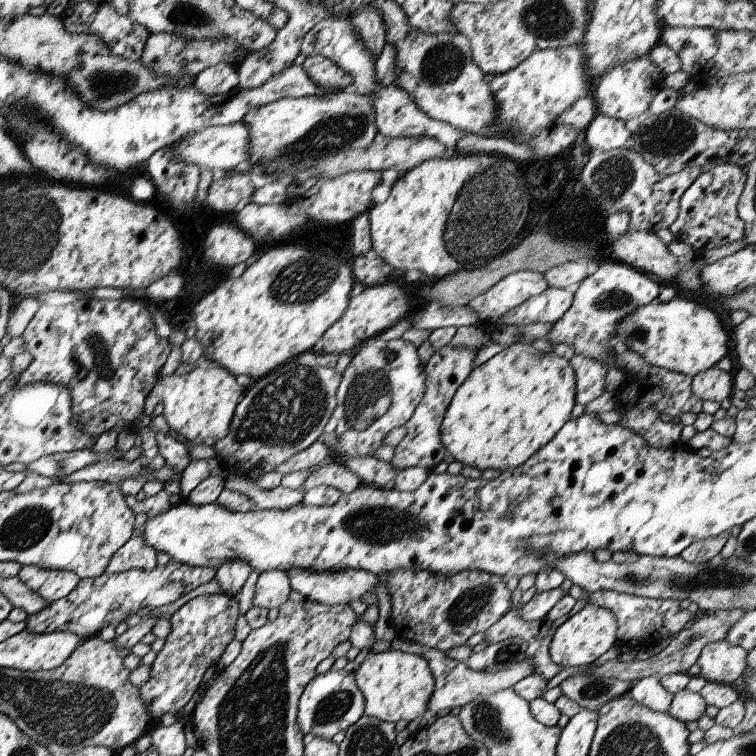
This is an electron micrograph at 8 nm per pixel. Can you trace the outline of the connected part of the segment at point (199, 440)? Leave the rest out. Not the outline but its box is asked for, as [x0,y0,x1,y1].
[144,364,245,446]

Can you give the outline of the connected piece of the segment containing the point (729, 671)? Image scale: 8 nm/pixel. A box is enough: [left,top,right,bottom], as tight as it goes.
[698,640,747,685]

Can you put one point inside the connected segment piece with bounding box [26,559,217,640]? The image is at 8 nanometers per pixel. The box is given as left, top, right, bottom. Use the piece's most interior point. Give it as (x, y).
(95, 603)

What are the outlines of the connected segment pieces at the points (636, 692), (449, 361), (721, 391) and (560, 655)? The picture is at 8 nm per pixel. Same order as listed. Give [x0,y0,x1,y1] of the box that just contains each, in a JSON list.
[[629,676,674,713],[388,345,478,471],[691,365,734,403],[550,604,618,666]]

